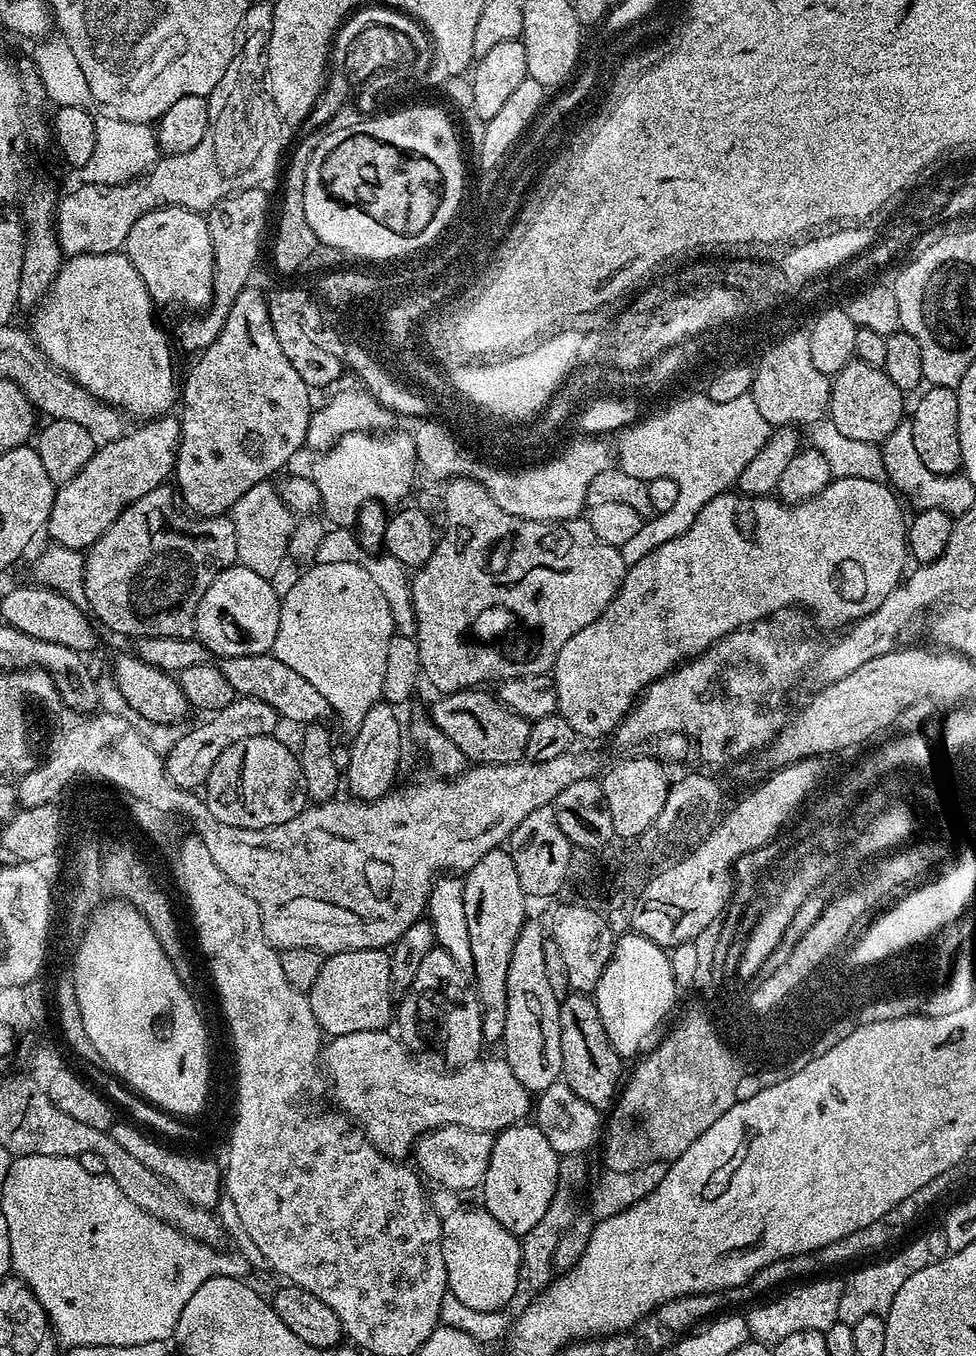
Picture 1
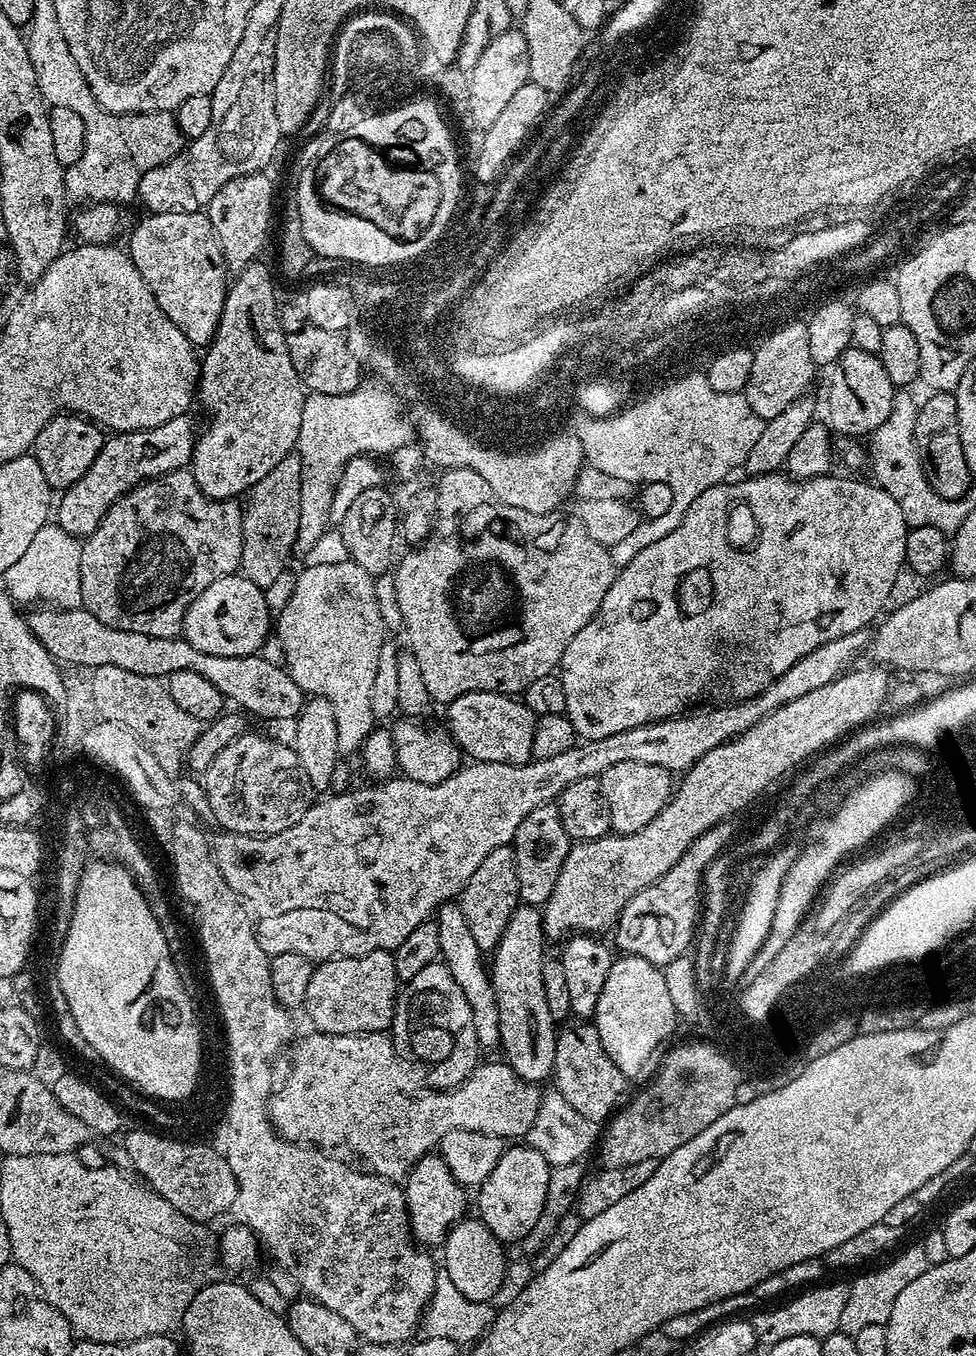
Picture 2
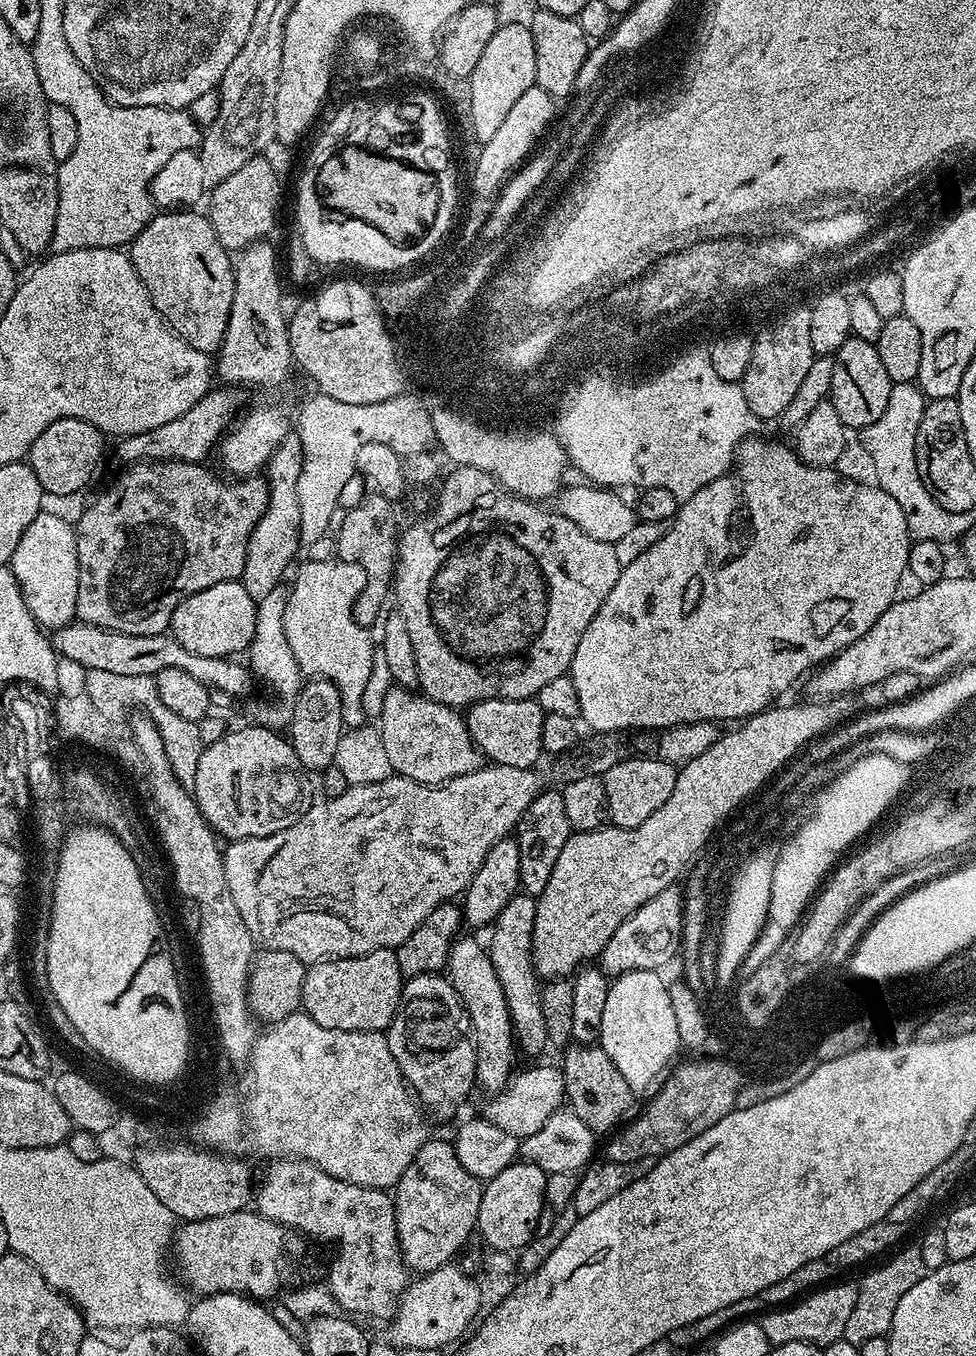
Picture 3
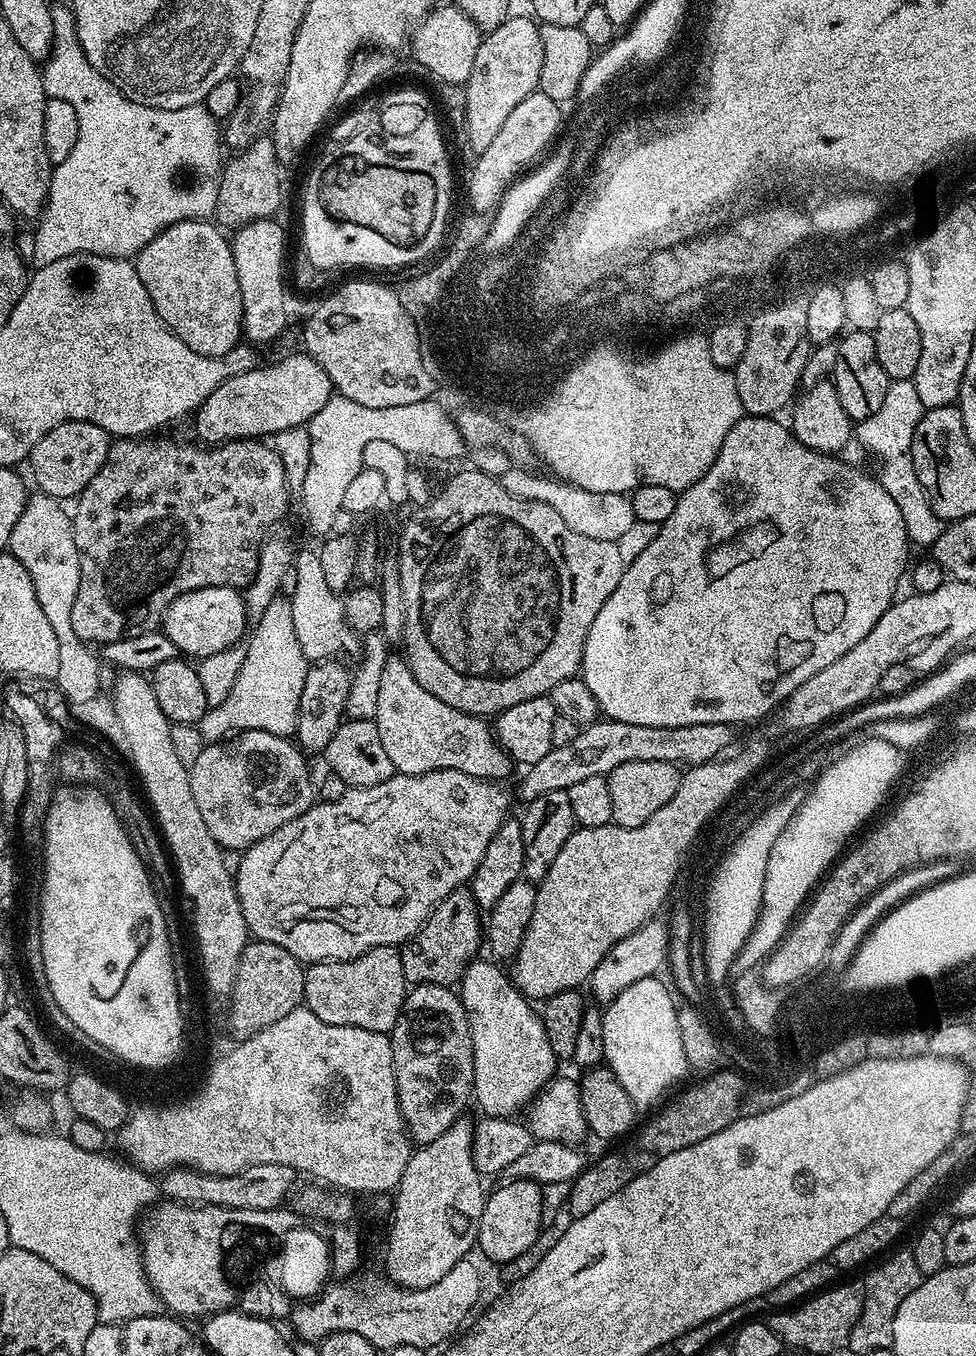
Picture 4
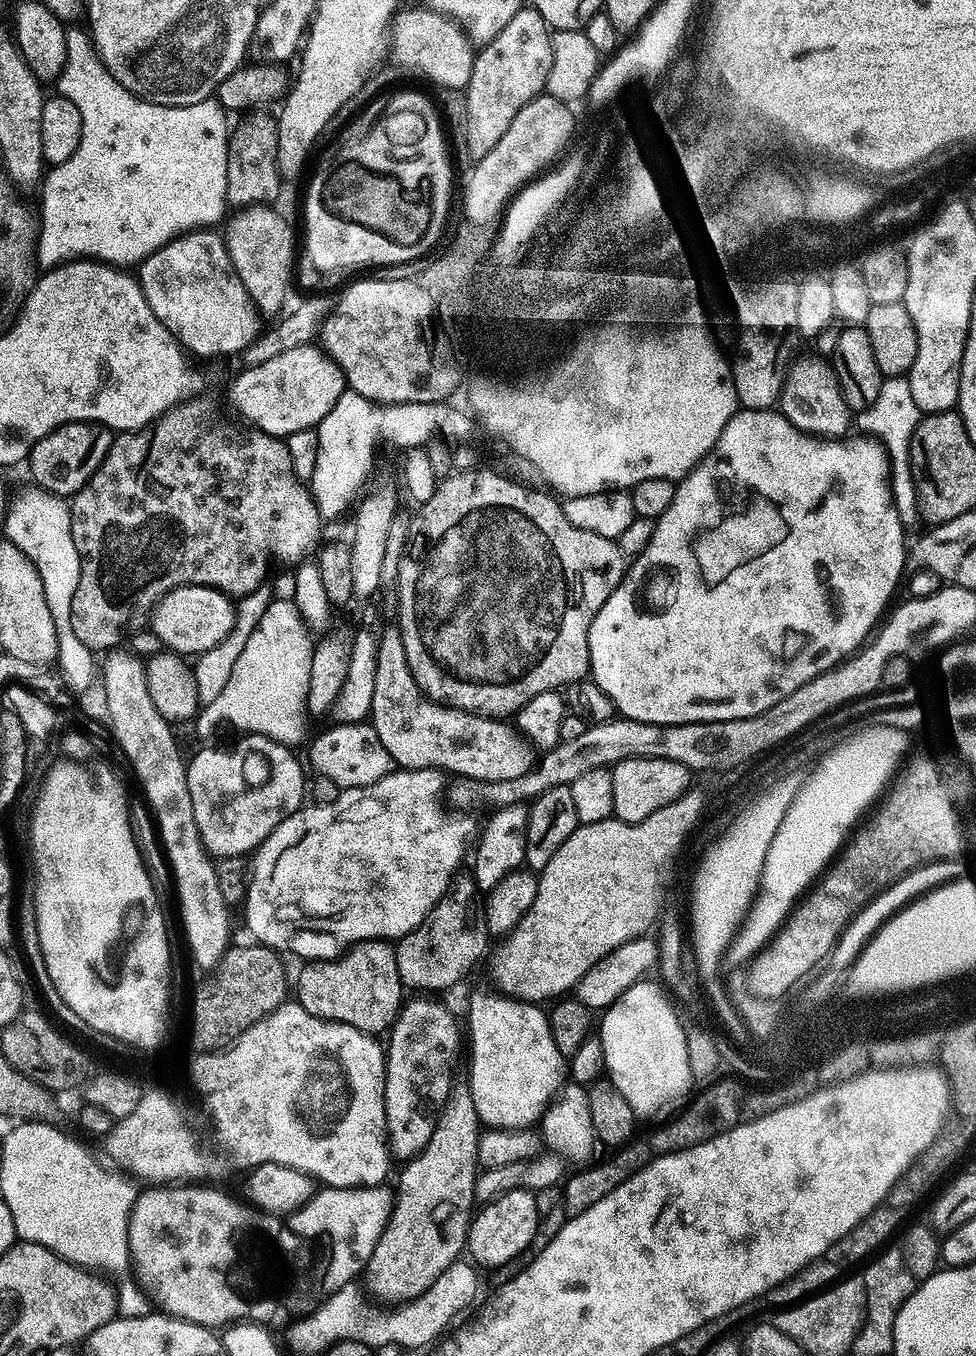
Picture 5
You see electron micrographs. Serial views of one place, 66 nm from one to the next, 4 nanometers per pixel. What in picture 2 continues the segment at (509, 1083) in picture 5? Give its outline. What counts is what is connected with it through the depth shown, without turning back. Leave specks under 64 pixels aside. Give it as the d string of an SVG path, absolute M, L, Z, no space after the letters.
M445 902L441 904L436 911L435 923L439 930L440 956L454 975L458 986L462 988L466 1000L471 1004L471 1013L474 1014L475 1033L478 1034L479 1044L486 1050L494 1046L497 1047L500 1041L500 1015L498 1014L496 991L485 962L485 955L478 946L478 942L475 941L470 926L466 923L459 903Z

